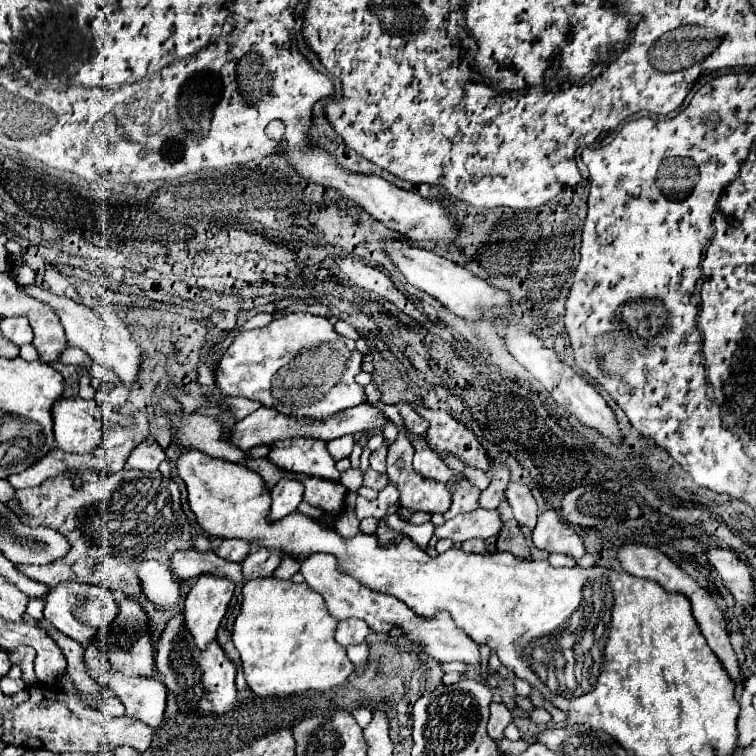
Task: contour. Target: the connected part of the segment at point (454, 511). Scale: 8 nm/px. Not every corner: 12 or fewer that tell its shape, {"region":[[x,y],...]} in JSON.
{"region":[[466,478],[446,482],[452,506],[446,520],[478,510],[480,490]]}

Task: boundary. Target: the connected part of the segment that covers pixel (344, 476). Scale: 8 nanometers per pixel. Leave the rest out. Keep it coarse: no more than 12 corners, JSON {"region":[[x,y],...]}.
{"region":[[350,468],[340,474],[340,482],[348,491],[358,492],[363,472]]}

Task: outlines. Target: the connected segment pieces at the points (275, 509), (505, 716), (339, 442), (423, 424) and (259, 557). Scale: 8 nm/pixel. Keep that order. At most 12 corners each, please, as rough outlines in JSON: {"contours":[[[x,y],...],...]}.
{"contours":[[[282,478],[272,490],[268,522],[292,514],[302,500],[302,484]],[[490,704],[488,734],[504,740],[504,728],[512,722],[510,710]],[[354,436],[328,442],[330,454],[340,460],[350,456]],[[410,404],[400,408],[406,428],[414,434],[428,430],[426,422]],[[252,546],[242,562],[246,578],[270,576],[280,556],[266,546]]]}

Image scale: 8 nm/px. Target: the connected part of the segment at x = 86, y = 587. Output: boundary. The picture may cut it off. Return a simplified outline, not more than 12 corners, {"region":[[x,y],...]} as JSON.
{"region":[[62,582],[44,618],[88,646],[118,616],[108,588]]}

